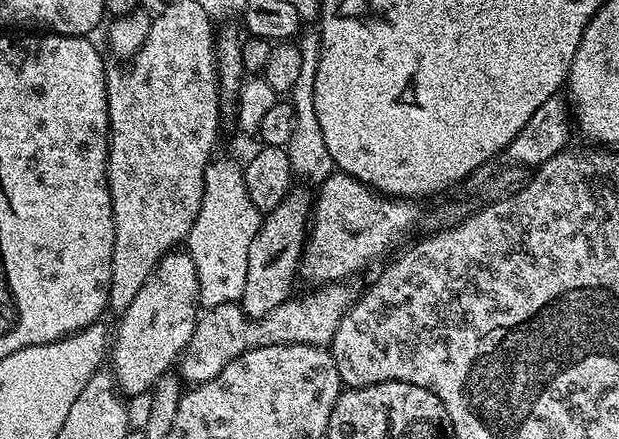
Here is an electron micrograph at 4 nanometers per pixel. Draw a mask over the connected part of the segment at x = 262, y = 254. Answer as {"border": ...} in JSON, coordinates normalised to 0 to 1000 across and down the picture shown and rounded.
{"border":[[[468,428],[465,444],[457,453],[457,462],[451,462],[451,472],[444,472],[435,485],[426,487],[426,503],[405,554],[399,583],[399,645],[386,683],[389,704],[402,722],[438,718],[438,708],[444,708],[444,699],[451,699],[451,690],[457,690],[475,674],[473,638],[478,642],[483,631],[486,583],[493,569],[493,544],[499,535],[499,506],[507,462],[502,440],[493,431],[480,428]]]}

